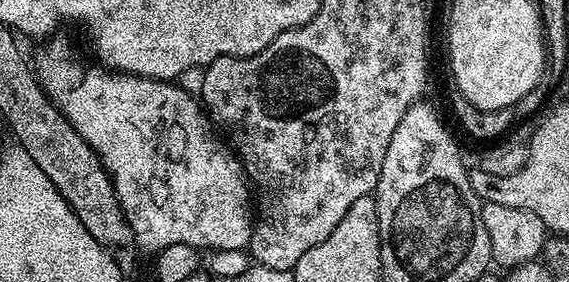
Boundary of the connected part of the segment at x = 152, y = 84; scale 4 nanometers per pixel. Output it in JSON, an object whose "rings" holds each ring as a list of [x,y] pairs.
{"rings":[[[52,39],[47,49],[39,56],[39,68],[37,64],[37,79],[65,119],[71,123],[73,130],[85,138],[85,142],[96,154],[105,166],[105,170],[111,175],[111,181],[117,194],[117,202],[129,222],[129,226],[135,235],[136,245],[150,254],[157,254],[165,250],[165,246],[173,246],[177,242],[192,244],[200,250],[237,250],[246,249],[251,243],[251,229],[253,227],[253,192],[249,187],[249,181],[244,173],[243,165],[236,153],[225,143],[224,137],[217,131],[210,115],[205,111],[202,103],[194,95],[180,88],[178,83],[169,80],[150,80],[144,76],[130,76],[128,72],[116,72],[102,66],[86,68],[75,57],[75,52],[63,40]]]}

